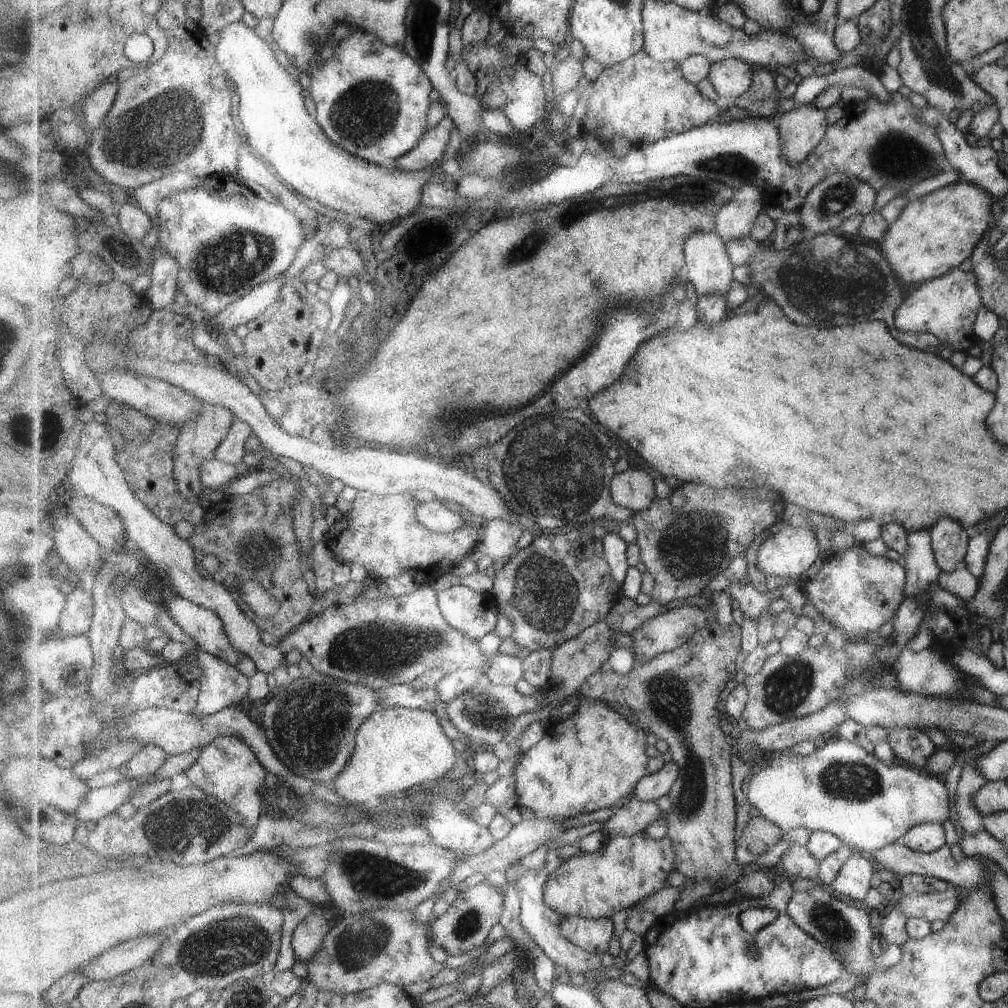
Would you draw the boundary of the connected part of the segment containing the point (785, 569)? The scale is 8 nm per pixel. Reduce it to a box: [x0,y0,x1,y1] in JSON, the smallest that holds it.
[758,525,819,577]

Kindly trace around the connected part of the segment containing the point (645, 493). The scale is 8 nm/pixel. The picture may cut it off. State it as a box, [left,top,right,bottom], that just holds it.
[612,468,657,514]

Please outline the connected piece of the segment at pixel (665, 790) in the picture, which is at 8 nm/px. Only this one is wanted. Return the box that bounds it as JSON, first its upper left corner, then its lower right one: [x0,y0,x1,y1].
[634,761,680,802]

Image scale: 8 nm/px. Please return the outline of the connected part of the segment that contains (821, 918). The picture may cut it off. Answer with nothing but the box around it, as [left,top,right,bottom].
[787,883,877,976]

